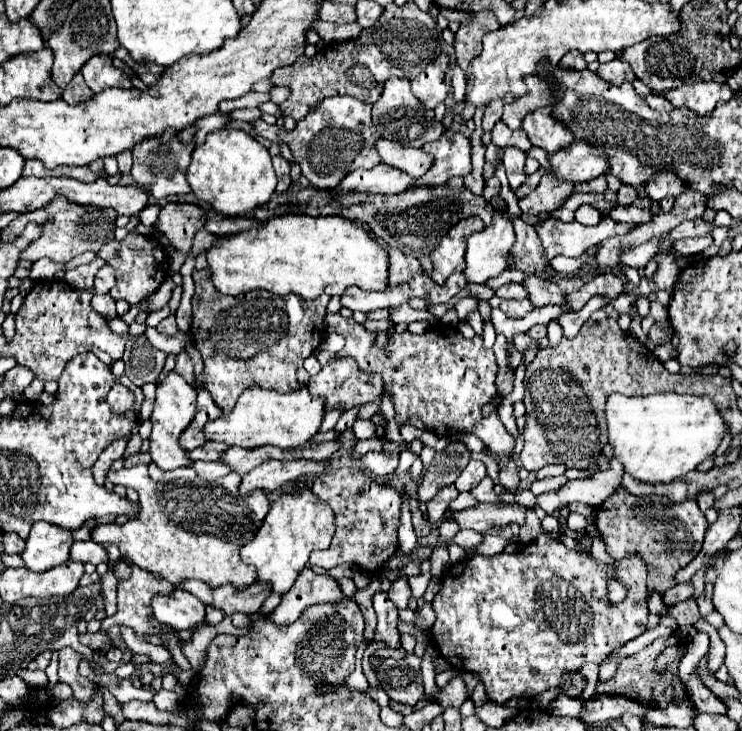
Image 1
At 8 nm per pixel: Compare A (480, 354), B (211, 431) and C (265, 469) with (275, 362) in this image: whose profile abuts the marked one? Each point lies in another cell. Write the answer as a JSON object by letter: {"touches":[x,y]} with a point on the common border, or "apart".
{"A":{"touches":[323,323]},"B":{"touches":[265,388]},"C":"apart"}

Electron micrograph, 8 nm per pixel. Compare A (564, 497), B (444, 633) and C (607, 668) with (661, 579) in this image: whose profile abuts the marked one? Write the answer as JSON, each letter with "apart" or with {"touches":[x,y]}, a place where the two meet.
{"A":{"touches":[608,496]},"B":{"touches":[645,569]},"C":"apart"}

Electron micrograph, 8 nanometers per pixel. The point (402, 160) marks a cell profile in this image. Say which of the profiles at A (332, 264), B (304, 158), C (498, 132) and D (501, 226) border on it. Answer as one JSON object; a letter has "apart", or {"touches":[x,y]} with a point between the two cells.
{"A":"apart","B":{"touches":[375,149]},"C":"apart","D":"apart"}

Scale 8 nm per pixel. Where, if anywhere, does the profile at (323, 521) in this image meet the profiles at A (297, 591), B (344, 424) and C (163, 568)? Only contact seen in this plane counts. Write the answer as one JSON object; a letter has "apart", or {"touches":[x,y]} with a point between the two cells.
{"A":{"touches":[294,580]},"B":"apart","C":{"touches":[250,540]}}

